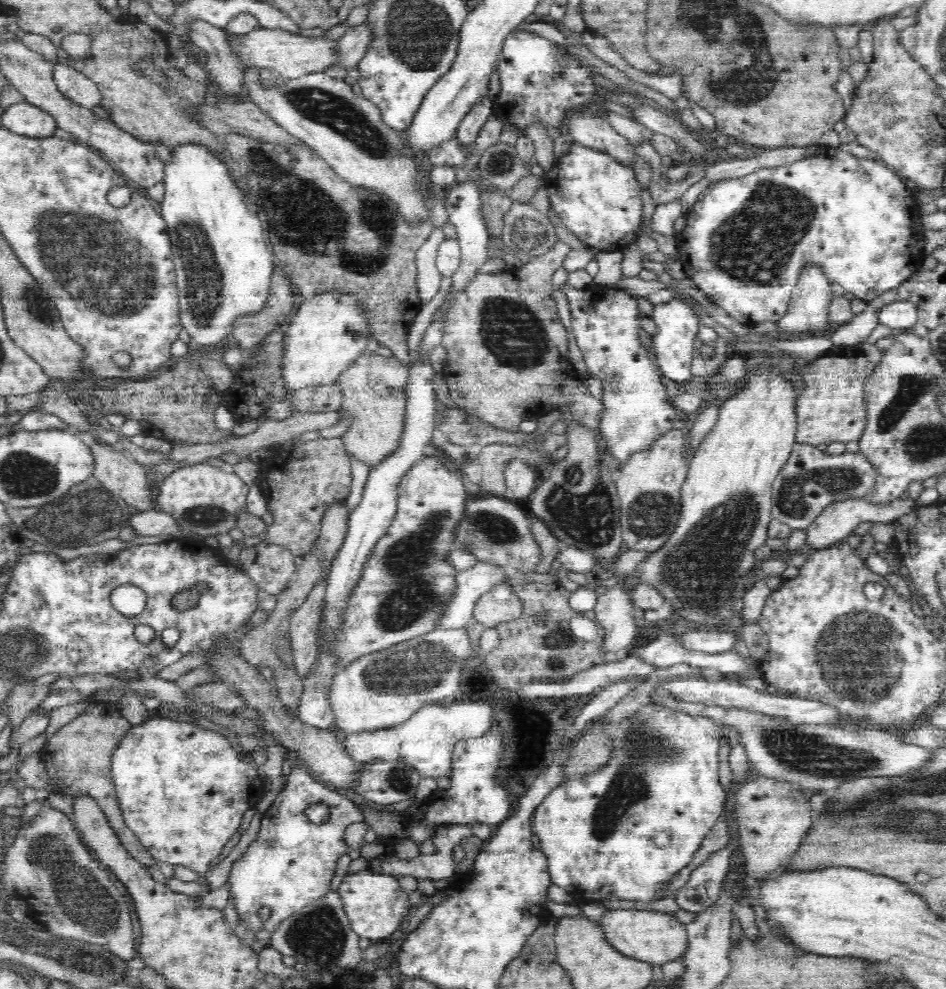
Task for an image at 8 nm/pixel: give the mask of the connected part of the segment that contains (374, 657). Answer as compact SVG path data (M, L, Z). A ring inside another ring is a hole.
M464 627L434 628L420 637L389 646L388 649L354 660L336 672L328 700L338 734L389 729L406 722L422 704L454 696L460 686L462 660L472 652Z

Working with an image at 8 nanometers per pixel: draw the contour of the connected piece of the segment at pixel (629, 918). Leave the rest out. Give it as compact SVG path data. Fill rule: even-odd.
M608 910L595 926L601 930L603 938L611 948L619 953L651 965L663 965L679 958L688 950L687 932L673 914L660 911Z

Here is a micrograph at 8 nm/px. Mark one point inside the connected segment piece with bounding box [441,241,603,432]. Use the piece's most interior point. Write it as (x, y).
(507, 350)

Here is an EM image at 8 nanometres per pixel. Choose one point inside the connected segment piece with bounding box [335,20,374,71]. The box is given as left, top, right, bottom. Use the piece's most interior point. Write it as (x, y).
(351, 48)

